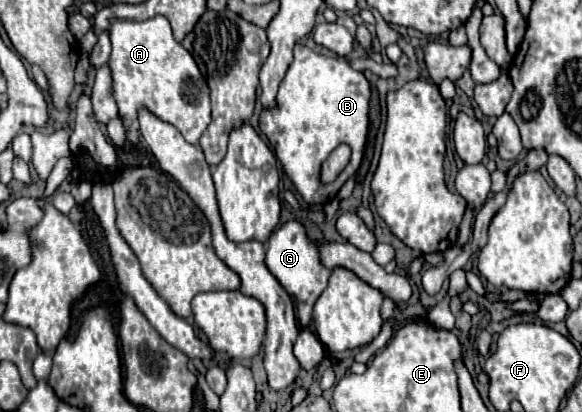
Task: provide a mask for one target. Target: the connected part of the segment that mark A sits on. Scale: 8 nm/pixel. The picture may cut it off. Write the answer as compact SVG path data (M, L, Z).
M162 16L144 22L112 20L110 42L114 100L124 118L128 140L136 142L140 136L136 114L138 108L144 106L160 120L176 126L186 136L186 142L198 144L200 134L210 124L210 90L190 52L174 40L170 22Z

